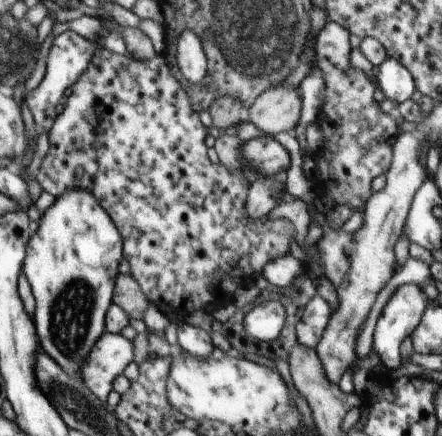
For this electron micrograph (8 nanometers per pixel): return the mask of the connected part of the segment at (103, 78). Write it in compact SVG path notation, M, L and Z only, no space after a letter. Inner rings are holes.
M101 44L89 66L87 71L69 90L64 111L56 117L53 127L48 133L50 149L48 149L40 169L34 175L38 185L44 192L48 192L56 198L74 189L88 191L93 194L98 204L112 219L120 235L124 237L124 257L130 264L131 277L140 285L141 291L147 300L159 307L161 311L174 313L179 319L184 319L192 309L212 305L214 301L223 305L232 302L233 292L238 288L238 281L244 275L250 277L262 276L263 266L267 262L288 255L288 243L290 238L294 236L292 235L294 231L290 221L285 218L276 220L270 220L267 217L256 220L246 218L245 202L250 185L248 177L241 172L230 172L225 169L225 166L214 163L206 157L204 137L207 137L208 129L204 129L204 125L200 123L200 119L198 119L199 113L194 113L192 102L186 96L186 92L179 82L173 77L162 55L140 61L129 54L114 54L106 50Z

